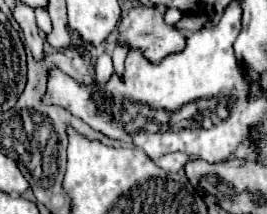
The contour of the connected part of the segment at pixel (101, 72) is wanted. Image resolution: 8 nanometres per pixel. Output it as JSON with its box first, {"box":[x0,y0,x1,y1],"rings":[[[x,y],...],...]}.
{"box":[95,53,113,83],"rings":[[[101,53],[97,57],[97,67],[95,67],[95,79],[97,83],[107,83],[113,75],[113,63],[111,63],[111,57],[107,53]]]}

